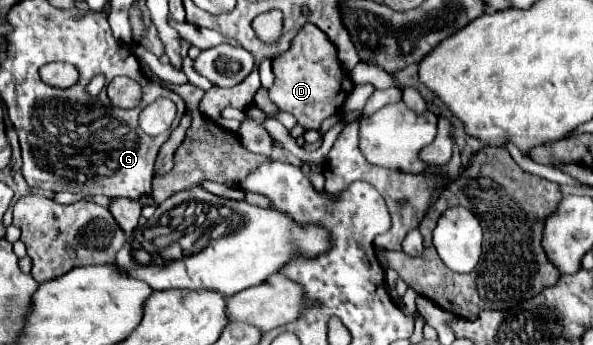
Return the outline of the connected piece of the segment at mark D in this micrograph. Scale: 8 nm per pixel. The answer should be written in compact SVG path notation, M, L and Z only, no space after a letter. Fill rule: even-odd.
M307 23L297 33L291 51L273 59L273 73L275 83L269 89L269 99L277 105L279 111L291 113L297 119L297 125L301 125L305 131L319 129L327 117L331 117L341 109L341 105L353 91L353 83L337 59L335 47L327 39L327 35L323 35L323 31L319 31L319 27L315 27L313 23ZM341 79L343 79L343 99L339 99Z

